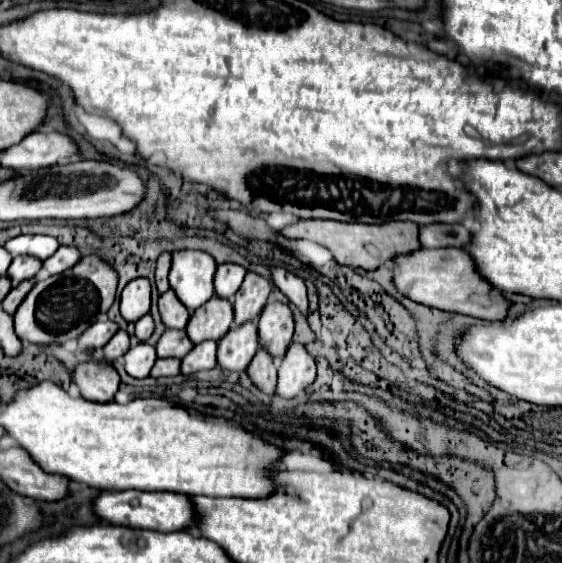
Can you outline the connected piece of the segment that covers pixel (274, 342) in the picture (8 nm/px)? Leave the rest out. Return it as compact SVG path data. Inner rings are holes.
M270 300L262 314L260 314L260 324L258 324L258 336L260 336L260 346L264 346L274 358L280 358L294 334L294 316L288 304Z

